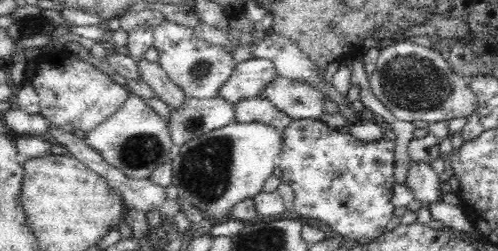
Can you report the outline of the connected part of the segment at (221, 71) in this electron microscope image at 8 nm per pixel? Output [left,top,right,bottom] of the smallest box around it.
[154,19,237,97]

